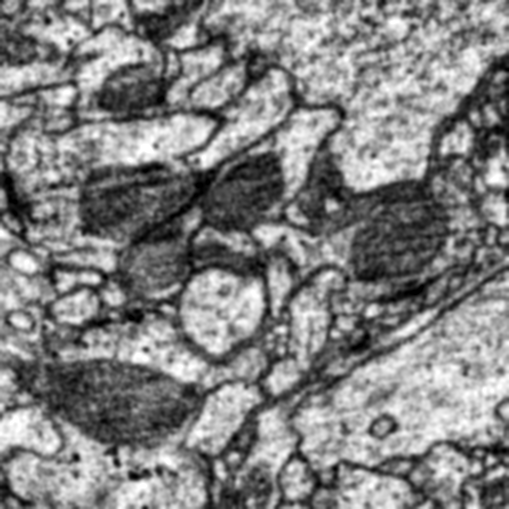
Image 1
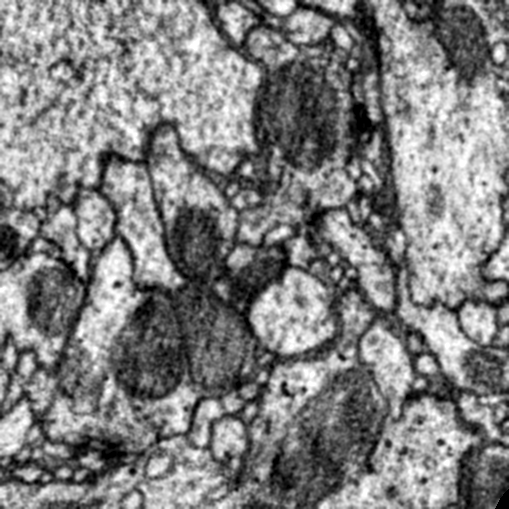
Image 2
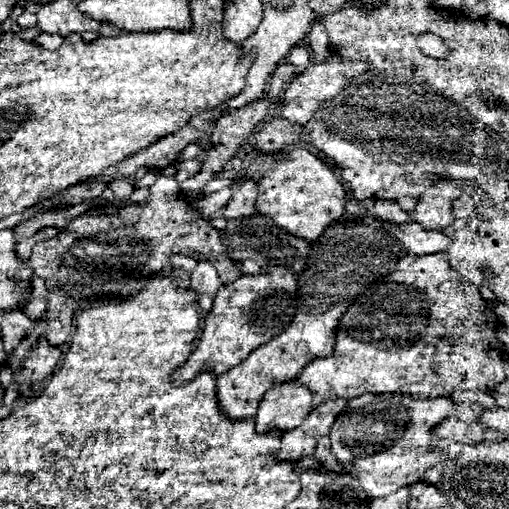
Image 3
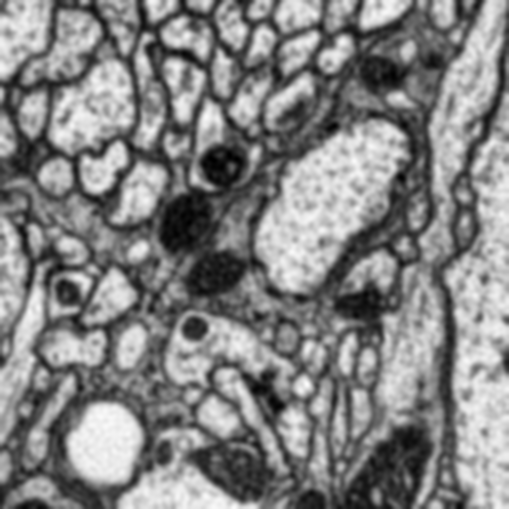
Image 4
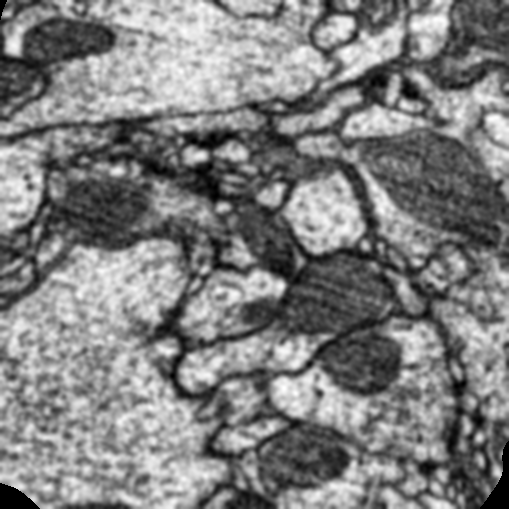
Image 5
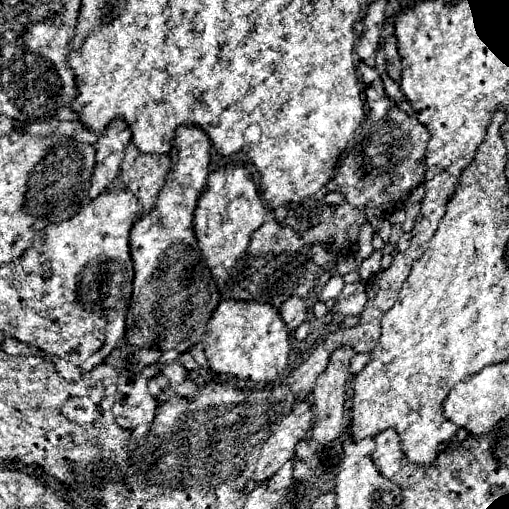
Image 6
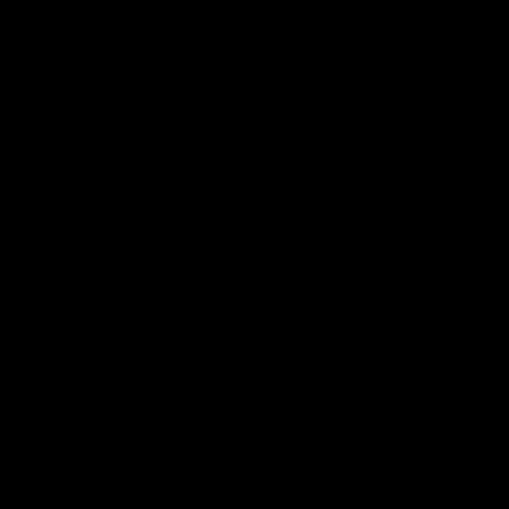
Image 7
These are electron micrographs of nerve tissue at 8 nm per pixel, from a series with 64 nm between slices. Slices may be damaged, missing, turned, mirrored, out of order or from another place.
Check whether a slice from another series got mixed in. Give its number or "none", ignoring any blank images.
4

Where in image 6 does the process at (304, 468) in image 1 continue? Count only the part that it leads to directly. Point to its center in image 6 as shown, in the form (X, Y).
(389, 455)

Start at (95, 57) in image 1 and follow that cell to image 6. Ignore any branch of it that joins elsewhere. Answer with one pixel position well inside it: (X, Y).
(36, 182)

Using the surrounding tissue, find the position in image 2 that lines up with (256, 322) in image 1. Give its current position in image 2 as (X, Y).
(316, 283)

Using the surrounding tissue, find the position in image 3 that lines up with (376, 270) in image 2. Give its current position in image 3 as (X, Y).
(226, 136)

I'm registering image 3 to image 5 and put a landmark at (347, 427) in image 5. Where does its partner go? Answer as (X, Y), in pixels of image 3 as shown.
(404, 381)

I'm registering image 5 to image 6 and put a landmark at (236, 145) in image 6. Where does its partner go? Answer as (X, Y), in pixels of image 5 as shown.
(176, 333)

